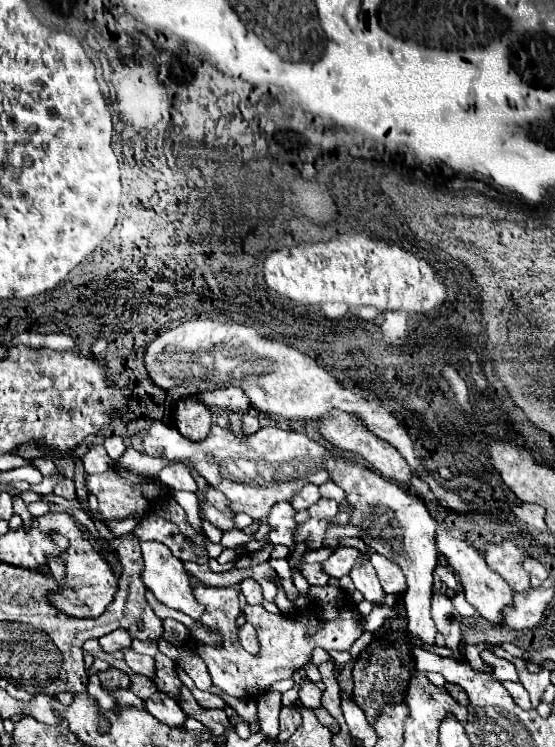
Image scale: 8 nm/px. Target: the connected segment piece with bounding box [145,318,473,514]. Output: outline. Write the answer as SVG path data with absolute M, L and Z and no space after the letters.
M209 318L183 322L175 328L161 332L149 344L149 348L145 350L145 368L151 384L155 384L161 390L189 388L191 396L197 392L227 388L231 384L245 388L249 394L255 390L255 408L271 416L285 416L291 420L315 420L323 414L329 414L329 410L333 408L353 412L365 422L365 426L369 426L371 432L375 432L401 452L401 456L409 462L417 476L429 484L431 492L443 508L457 514L473 512L459 494L441 488L433 480L433 476L421 466L405 426L393 414L383 410L377 402L371 402L361 394L353 392L351 388L345 388L337 378L333 378L323 366L319 366L309 356L277 340L261 336L253 328L241 324L223 324Z

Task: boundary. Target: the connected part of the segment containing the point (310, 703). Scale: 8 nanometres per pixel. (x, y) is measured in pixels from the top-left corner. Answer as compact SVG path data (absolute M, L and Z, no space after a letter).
M305 680L299 688L299 700L303 702L305 708L319 708L321 706L321 688L315 682Z

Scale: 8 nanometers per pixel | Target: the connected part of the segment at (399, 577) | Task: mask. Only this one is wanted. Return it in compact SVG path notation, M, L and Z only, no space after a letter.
M371 552L371 564L377 570L381 586L385 588L387 594L399 594L399 592L403 594L407 590L407 580L405 580L405 574L401 572L399 564L387 560L385 556L381 556L377 552Z

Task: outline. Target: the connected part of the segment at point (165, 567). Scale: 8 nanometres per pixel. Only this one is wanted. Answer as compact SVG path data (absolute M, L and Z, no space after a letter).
M140 542L141 552L143 552L143 560L145 560L145 570L143 570L143 582L145 586L157 596L159 602L163 602L165 606L179 610L183 614L187 614L193 620L199 620L205 612L205 606L197 602L197 598L193 596L193 584L191 578L183 566L183 562L179 558L175 558L171 554L171 550L161 544L161 542Z

